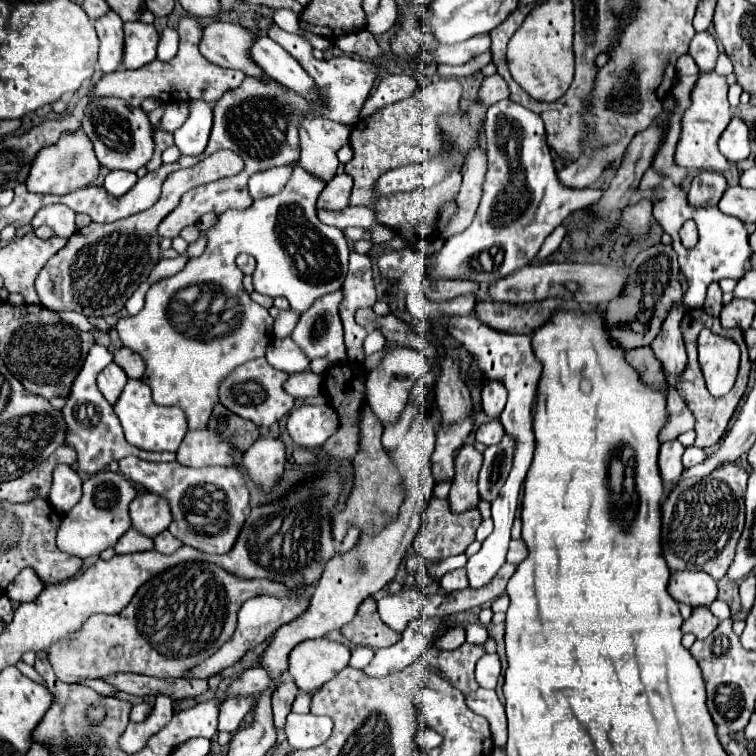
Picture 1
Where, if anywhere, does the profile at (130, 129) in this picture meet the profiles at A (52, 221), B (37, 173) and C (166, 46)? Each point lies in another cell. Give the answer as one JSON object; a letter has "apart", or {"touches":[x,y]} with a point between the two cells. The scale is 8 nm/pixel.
{"A":"apart","B":{"touches":[92,145]},"C":"apart"}

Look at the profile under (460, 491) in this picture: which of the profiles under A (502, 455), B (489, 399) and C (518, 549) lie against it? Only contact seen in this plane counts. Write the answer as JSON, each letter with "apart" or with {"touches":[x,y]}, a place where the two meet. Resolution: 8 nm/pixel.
{"A":{"touches":[478,476]},"B":"apart","C":"apart"}

